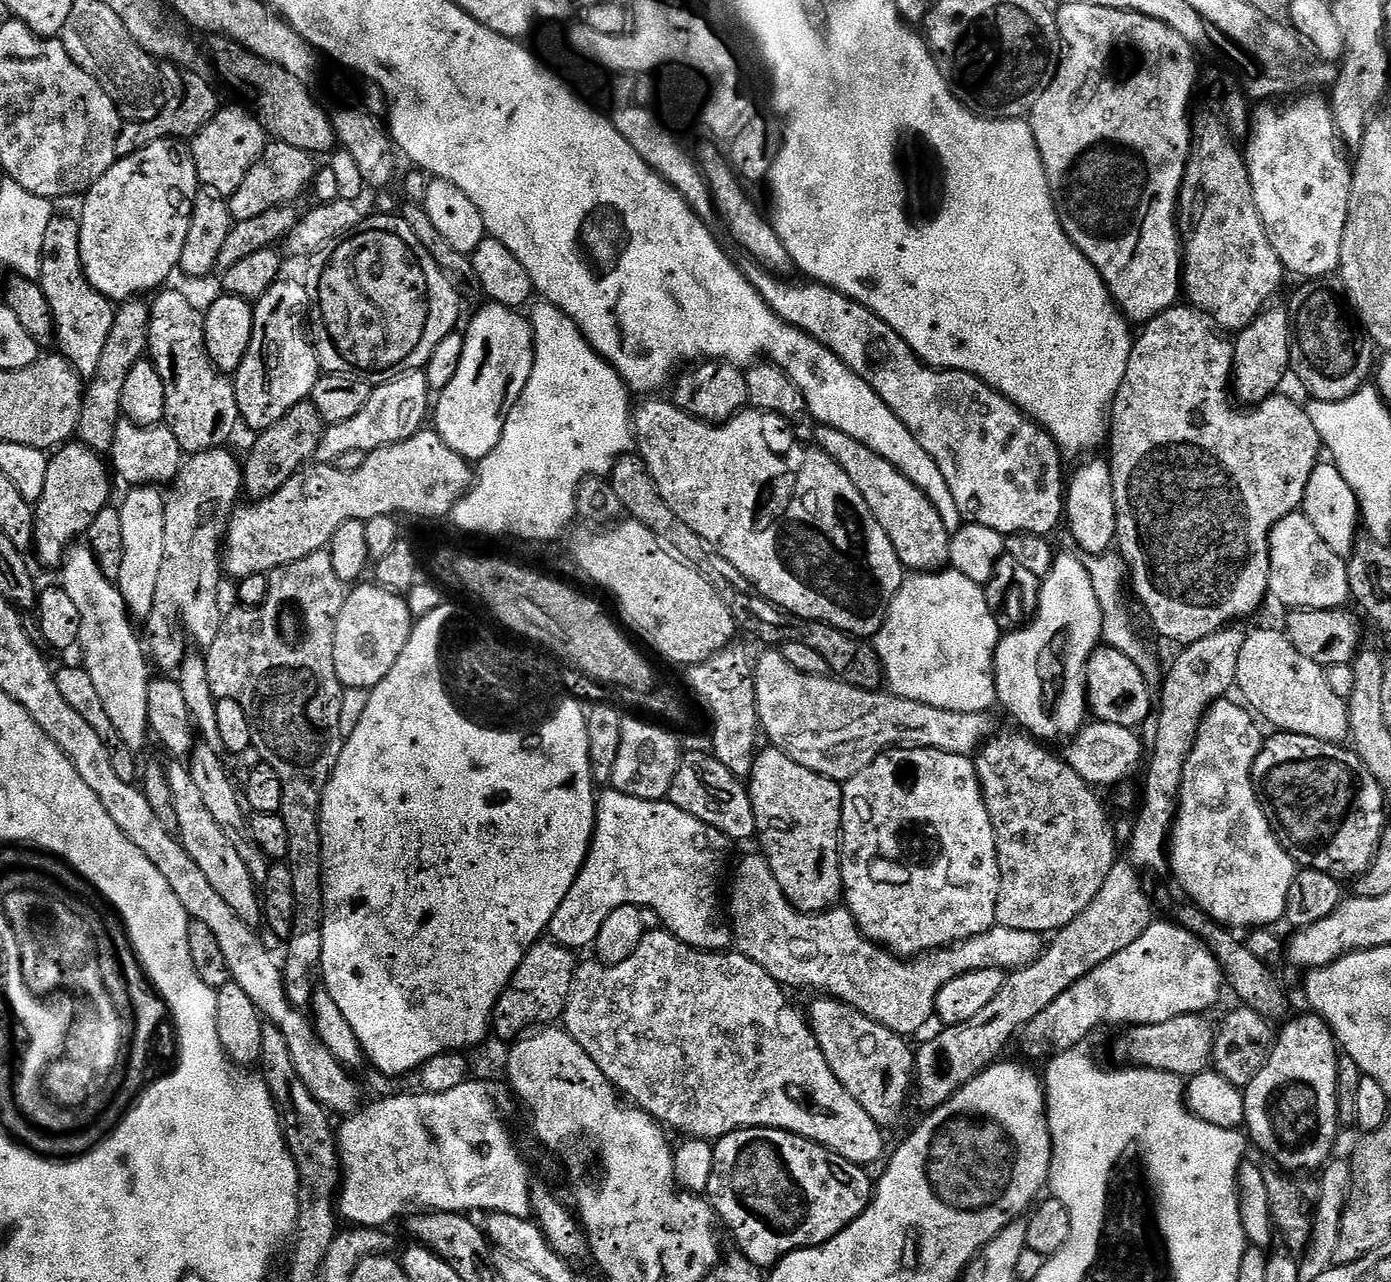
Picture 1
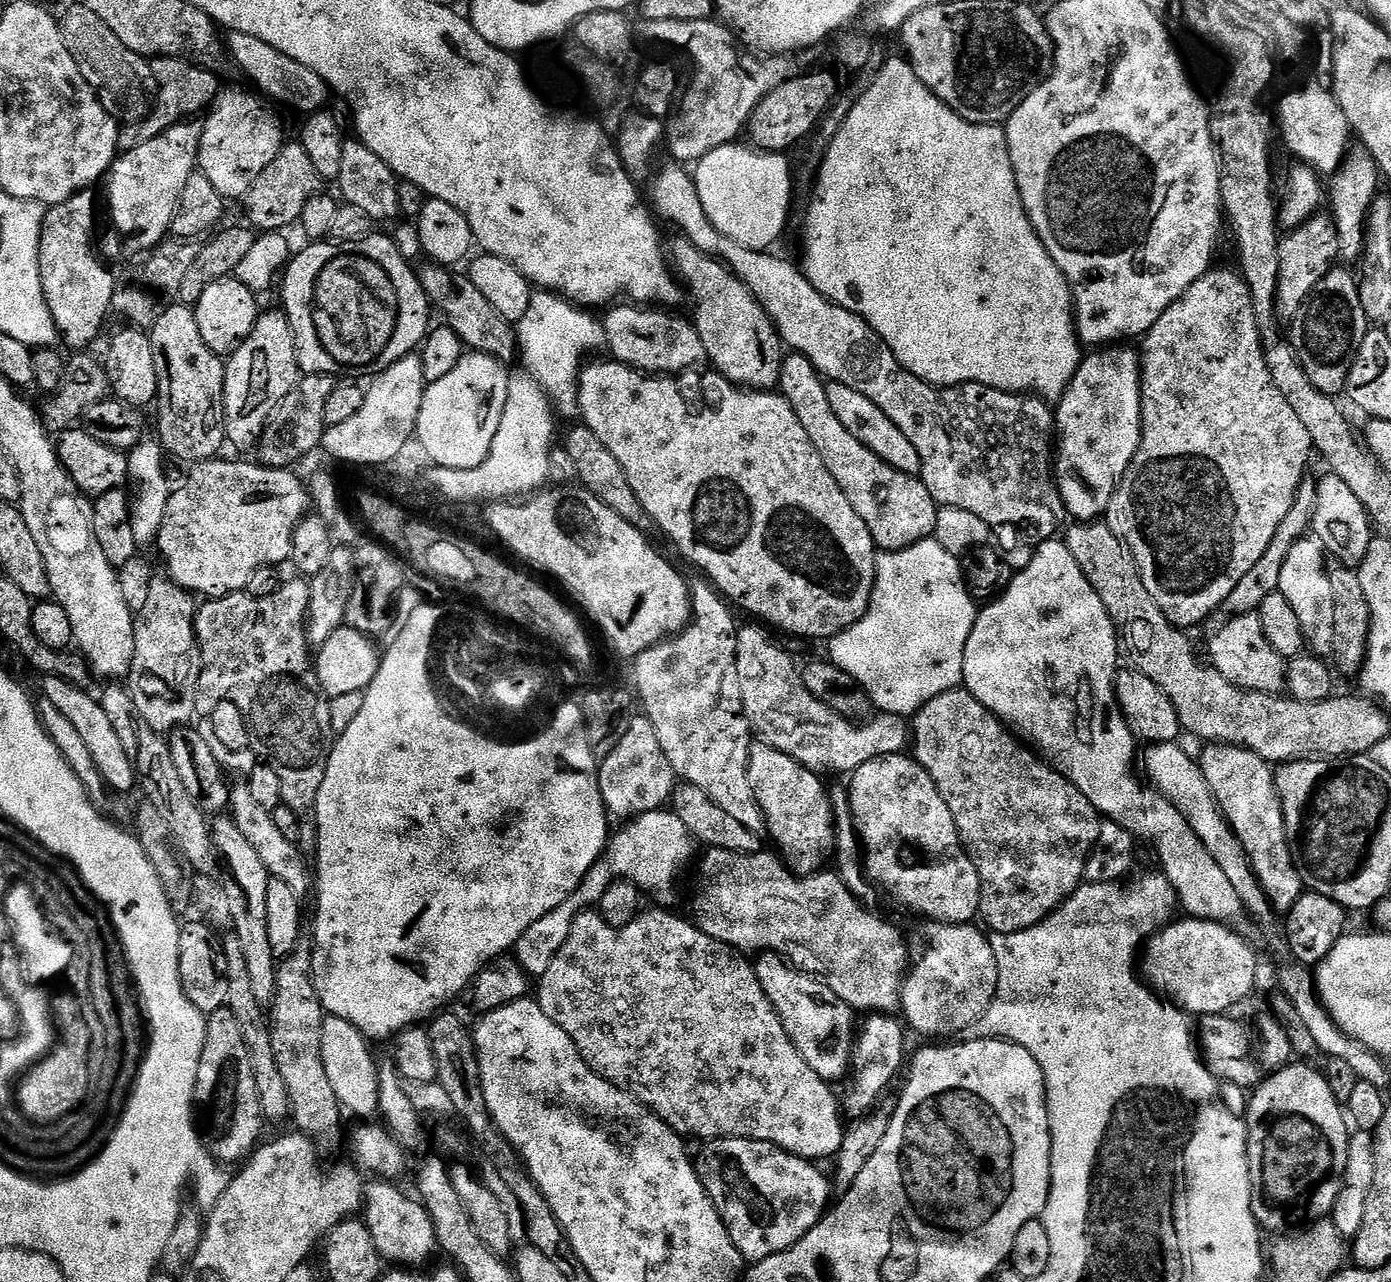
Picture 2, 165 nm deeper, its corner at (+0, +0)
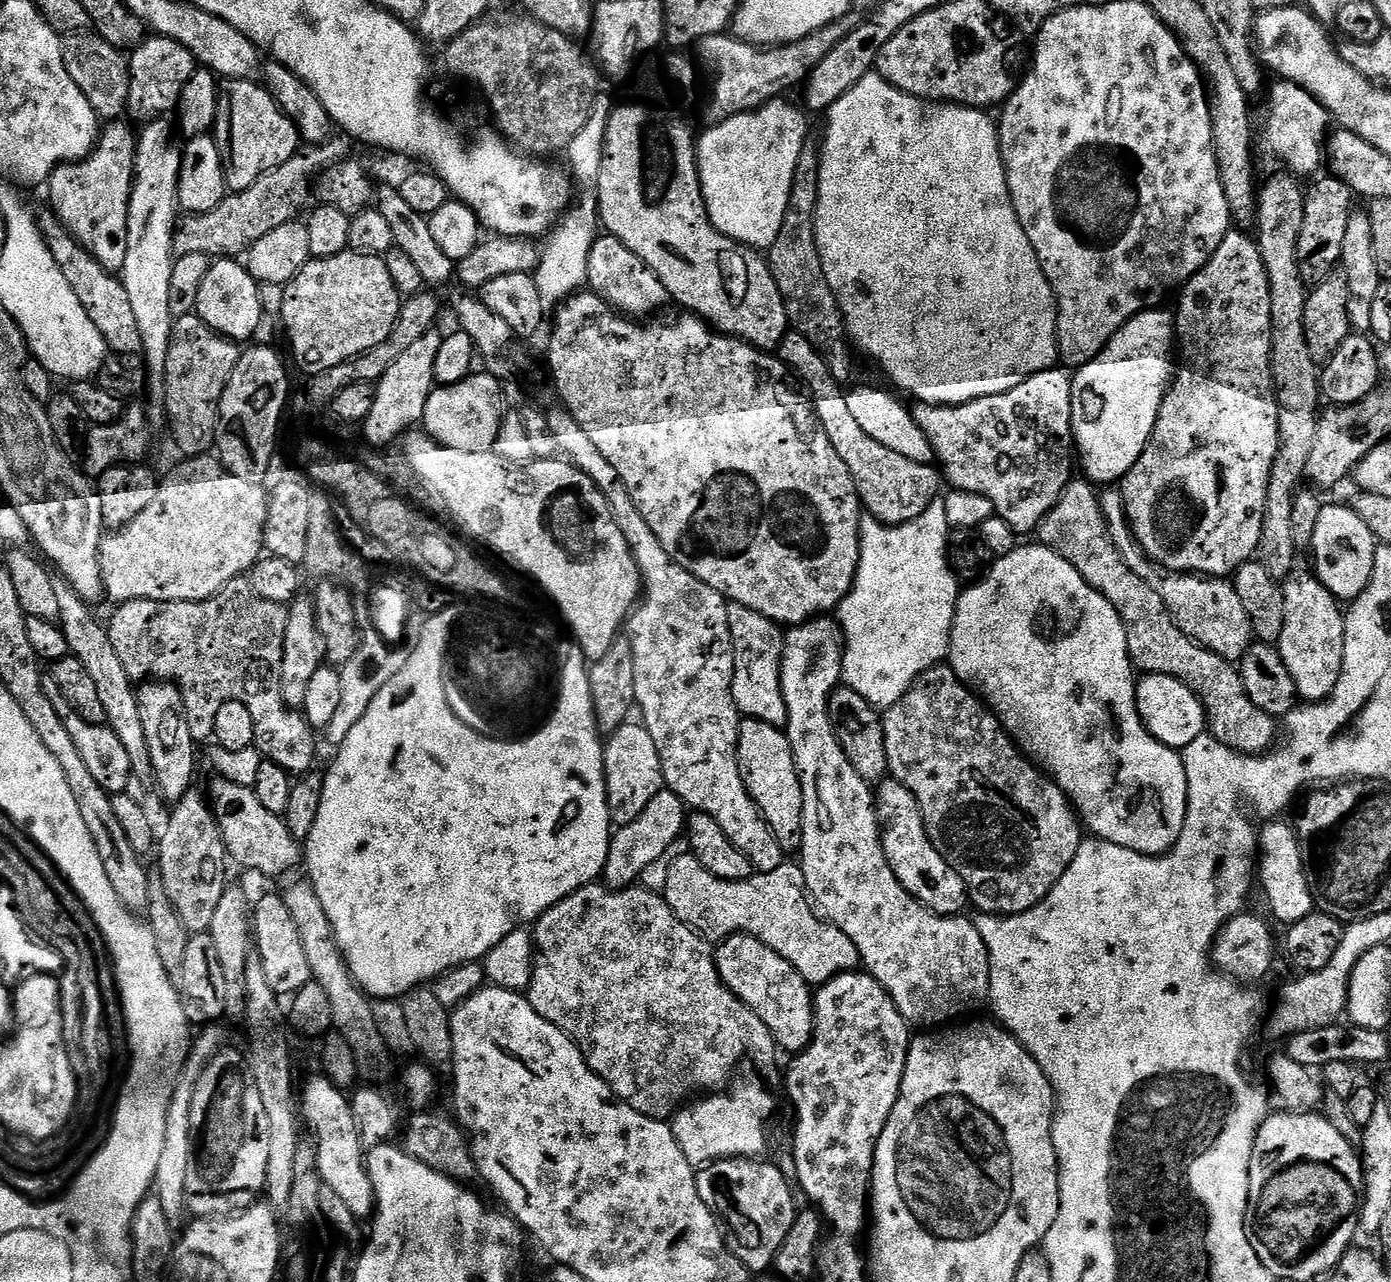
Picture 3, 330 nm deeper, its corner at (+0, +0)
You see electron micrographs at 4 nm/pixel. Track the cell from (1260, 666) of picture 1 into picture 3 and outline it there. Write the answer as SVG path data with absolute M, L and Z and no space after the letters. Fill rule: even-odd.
M1104 490L1099 493L1100 509L1108 523L1108 533L1126 566L1138 574L1138 578L1149 581L1158 598L1166 606L1170 618L1195 644L1218 654L1223 660L1239 662L1244 652L1254 643L1250 614L1246 614L1246 606L1234 590L1234 586L1224 578L1209 578L1195 574L1158 574L1155 564L1149 560L1142 546L1134 538L1132 528L1128 525L1128 516L1124 512L1124 499L1119 491ZM1160 575L1160 576L1156 576ZM1156 576L1156 577L1155 577Z

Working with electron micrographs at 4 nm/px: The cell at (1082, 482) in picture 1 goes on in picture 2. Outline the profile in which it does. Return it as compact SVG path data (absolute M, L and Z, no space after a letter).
M1108 346L1103 350L1096 350L1093 356L1088 355L1081 361L1079 371L1076 372L1072 383L1068 385L1064 395L1059 397L1056 413L1056 427L1058 429L1058 459L1055 461L1056 482L1060 486L1060 493L1064 499L1064 506L1069 517L1080 522L1096 522L1107 513L1112 495L1116 492L1116 486L1122 482L1130 462L1140 445L1140 434L1144 423L1142 422L1142 406L1140 405L1140 358L1135 347L1132 346Z

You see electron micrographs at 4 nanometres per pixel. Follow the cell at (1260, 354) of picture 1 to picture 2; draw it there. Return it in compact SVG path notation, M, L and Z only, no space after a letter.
M1317 214L1306 223L1291 229L1278 246L1278 290L1276 307L1281 313L1295 314L1301 304L1310 298L1314 286L1326 278L1326 274L1341 259L1336 224L1331 215Z

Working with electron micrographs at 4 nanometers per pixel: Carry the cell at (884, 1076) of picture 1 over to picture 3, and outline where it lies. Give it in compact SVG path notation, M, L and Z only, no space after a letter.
M744 932L719 941L715 945L714 955L716 969L724 985L742 1002L746 1002L746 1006L750 1006L750 1010L754 1010L762 1022L766 1022L772 1037L776 1039L777 1049L784 1051L785 1048L791 1054L802 1051L812 1040L814 1030L814 992L802 974L798 974L798 970L794 970L786 958L774 954L770 946Z

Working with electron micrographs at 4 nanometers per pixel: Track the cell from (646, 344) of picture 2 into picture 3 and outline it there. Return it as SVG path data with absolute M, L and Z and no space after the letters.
M607 234L597 235L596 241L590 246L590 258L586 261L586 274L588 275L587 287L601 296L608 304L609 308L629 317L629 318L648 318L651 312L656 312L664 303L669 303L670 297L666 286L638 258L634 250L630 250L618 238Z

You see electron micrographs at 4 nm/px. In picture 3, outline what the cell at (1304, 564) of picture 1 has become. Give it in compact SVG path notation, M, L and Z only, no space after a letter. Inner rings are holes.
M1293 571L1283 581L1286 626L1282 626L1282 638L1278 641L1280 657L1286 662L1286 670L1293 672L1296 695L1304 702L1319 702L1332 694L1342 674L1344 657L1344 612L1341 601L1332 596L1311 572ZM1319 668L1332 668L1332 673L1316 672Z

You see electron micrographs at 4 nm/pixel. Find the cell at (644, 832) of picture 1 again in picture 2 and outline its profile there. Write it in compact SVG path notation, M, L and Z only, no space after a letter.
M661 810L633 816L621 828L624 829L617 836L615 833L609 839L603 856L586 874L578 890L570 894L567 904L561 904L560 907L550 910L550 914L538 918L538 922L534 922L534 926L530 926L522 934L522 938L518 938L514 949L514 959L518 961L529 977L539 978L542 974L546 974L546 970L550 970L550 962L554 960L558 950L570 936L573 916L579 912L595 909L600 903L602 894L612 881L628 880L631 884L636 885L641 893L668 892L675 886L680 871L692 860L694 837L686 826L686 822L682 822L682 818L678 818L676 812Z

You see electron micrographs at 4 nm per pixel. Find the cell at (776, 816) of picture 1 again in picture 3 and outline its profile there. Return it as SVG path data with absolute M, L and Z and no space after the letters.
M741 719L740 737L736 743L736 764L740 767L742 782L750 798L758 806L762 818L766 818L778 846L782 846L785 853L799 853L802 846L804 791L787 735L761 720Z

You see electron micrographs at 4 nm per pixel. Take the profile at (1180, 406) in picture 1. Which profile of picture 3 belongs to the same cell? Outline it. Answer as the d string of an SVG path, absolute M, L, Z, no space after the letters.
M1229 230L1226 238L1222 238L1222 246L1206 262L1206 266L1198 269L1190 277L1187 284L1179 289L1180 305L1174 308L1176 325L1175 339L1184 347L1184 361L1179 361L1174 372L1174 379L1164 394L1164 401L1158 410L1158 418L1154 430L1148 439L1146 450L1134 462L1134 466L1119 481L1118 491L1124 499L1124 512L1128 516L1128 525L1137 542L1149 560L1157 569L1168 574L1195 574L1209 578L1228 578L1236 569L1247 564L1257 555L1262 538L1262 518L1266 506L1266 486L1270 482L1270 470L1280 445L1278 430L1278 406L1276 405L1276 389L1272 383L1272 315L1270 314L1270 286L1266 266L1262 262L1260 245L1255 239L1248 237L1244 230Z

